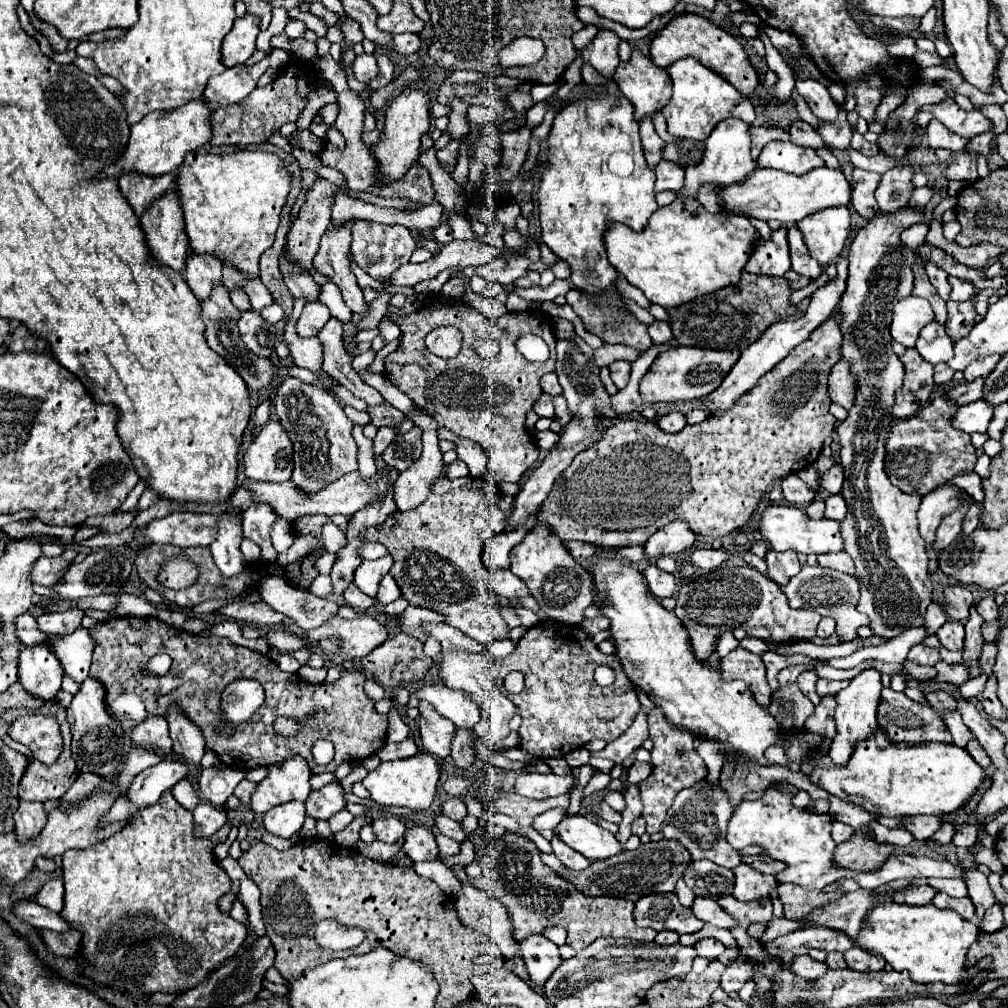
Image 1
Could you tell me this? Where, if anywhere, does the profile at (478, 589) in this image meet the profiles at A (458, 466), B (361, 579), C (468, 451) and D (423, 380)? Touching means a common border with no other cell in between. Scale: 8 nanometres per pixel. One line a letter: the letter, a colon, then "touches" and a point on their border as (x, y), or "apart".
A: touches (456, 477)
B: touches (392, 563)
C: touches (476, 476)
D: touches (489, 480)

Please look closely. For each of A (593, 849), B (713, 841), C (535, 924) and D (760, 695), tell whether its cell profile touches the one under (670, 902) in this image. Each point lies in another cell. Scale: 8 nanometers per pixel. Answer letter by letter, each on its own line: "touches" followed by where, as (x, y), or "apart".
A: apart
B: apart
C: touches (637, 924)
D: apart

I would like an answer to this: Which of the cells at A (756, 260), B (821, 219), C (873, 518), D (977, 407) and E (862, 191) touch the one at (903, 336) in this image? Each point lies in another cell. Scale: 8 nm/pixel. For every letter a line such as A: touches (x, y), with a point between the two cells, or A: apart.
A: apart
B: apart
C: touches (891, 315)
D: apart
E: apart

